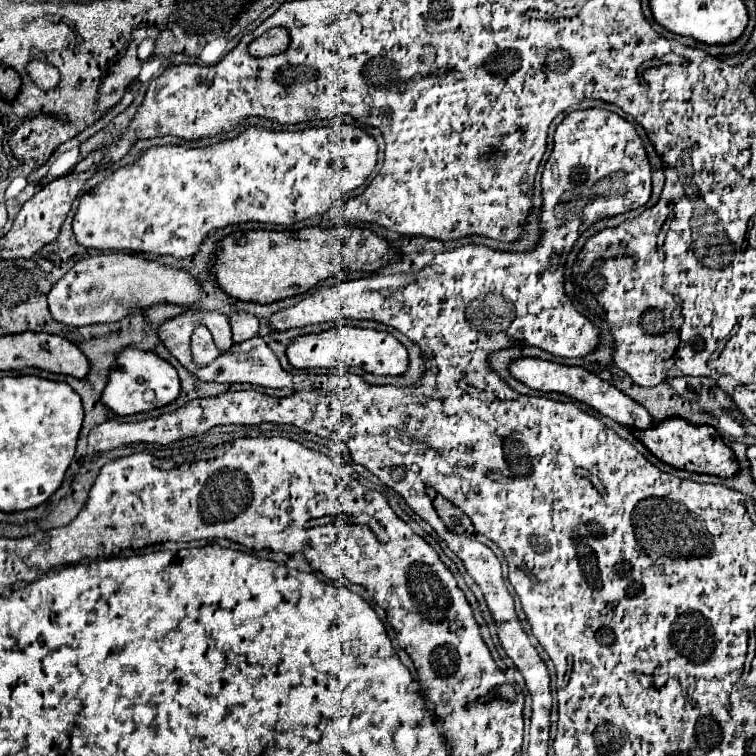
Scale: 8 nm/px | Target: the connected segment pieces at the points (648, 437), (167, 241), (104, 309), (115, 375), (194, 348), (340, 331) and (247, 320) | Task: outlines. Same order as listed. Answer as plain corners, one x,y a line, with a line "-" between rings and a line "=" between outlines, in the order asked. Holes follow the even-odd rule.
673,416
665,418
661,422
655,422
655,428
649,428
647,432
631,430
637,440
641,440
647,450
657,456
661,462
679,468
679,470
689,470
689,472
701,472
701,474
715,474
715,476
733,476
737,474
739,466
735,462
733,452
729,446
721,440
717,430
713,426
699,426
691,424
685,418
=
331,124
325,128
307,128
307,130
295,130
295,132
275,132
265,130
261,126
249,126
239,136
231,140
223,140
217,146
205,146
205,148
185,148
185,146
153,146
139,154
139,158
107,176
101,184
97,184
93,190
85,192
79,200
79,208
73,216
73,234
75,240
85,248
97,248
97,250
133,250
153,256
173,256
173,258
187,258
193,256
201,244
201,240
215,228
227,226
227,224
239,224
239,222
271,222
271,224
295,224
299,220
319,216
323,214
337,198
343,194
359,188
365,178
373,172
377,164
377,142
373,136
369,136
365,130
353,126
353,124
=
101,254
79,260
49,292
53,320
67,326
87,326
97,322
117,322
135,308
149,308
153,302
193,304
199,300
199,286
187,272
171,272
157,262
131,254
=
123,348
123,352
115,356
115,368
109,372
107,386
103,388
101,394
101,404
119,416
127,416
165,406
173,402
177,396
179,396
179,376
169,362
159,358
155,352
139,352
139,348
-
145,390
153,390
151,402
145,402
143,398
=
199,324
199,326
193,330
193,334
191,334
191,356
193,356
195,364
207,366
207,364
211,364
219,354
221,354
221,352
215,348
213,338
211,338
207,326
=
339,326
331,330
323,330
317,334
303,334
291,340
287,346
287,360
297,370
307,368
343,368
357,366
373,374
389,374
397,376
407,370
407,350
401,342
397,342
389,332
379,332
371,328
357,326
=
235,314
235,320
231,320
231,330
233,330
233,340
243,342
253,336
257,336
259,322
253,314

